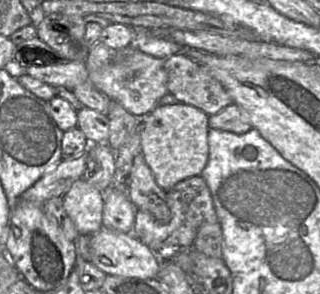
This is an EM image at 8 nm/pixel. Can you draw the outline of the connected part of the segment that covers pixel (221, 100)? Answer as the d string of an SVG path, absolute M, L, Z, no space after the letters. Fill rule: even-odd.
M184 52L165 59L168 93L179 103L199 108L208 116L217 114L233 100L210 72Z

